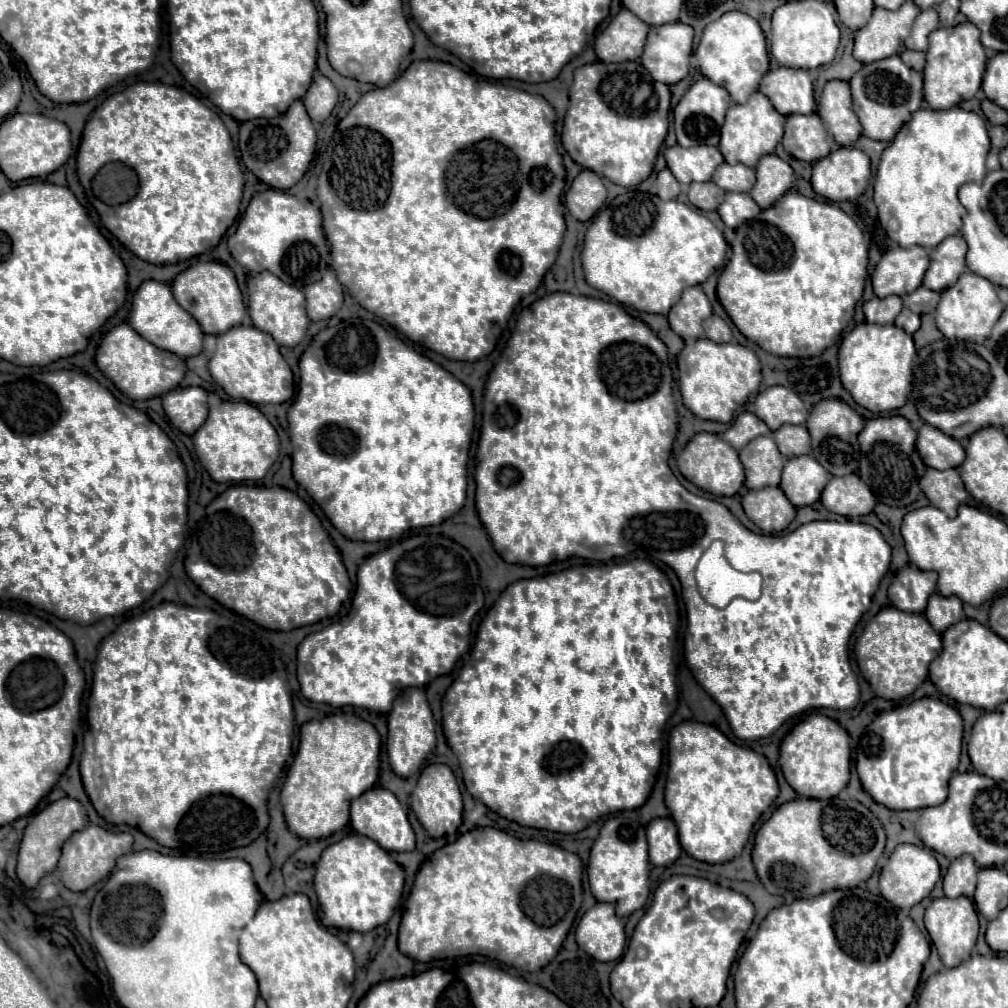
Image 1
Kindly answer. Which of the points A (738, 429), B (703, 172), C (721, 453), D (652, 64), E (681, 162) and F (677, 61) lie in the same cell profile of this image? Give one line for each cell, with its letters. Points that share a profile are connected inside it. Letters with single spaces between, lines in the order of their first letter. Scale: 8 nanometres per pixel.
A
B E
C
D F

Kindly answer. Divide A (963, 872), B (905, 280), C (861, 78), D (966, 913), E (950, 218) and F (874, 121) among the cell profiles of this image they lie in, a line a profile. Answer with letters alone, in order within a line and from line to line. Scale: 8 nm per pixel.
A
B
C F
D
E

